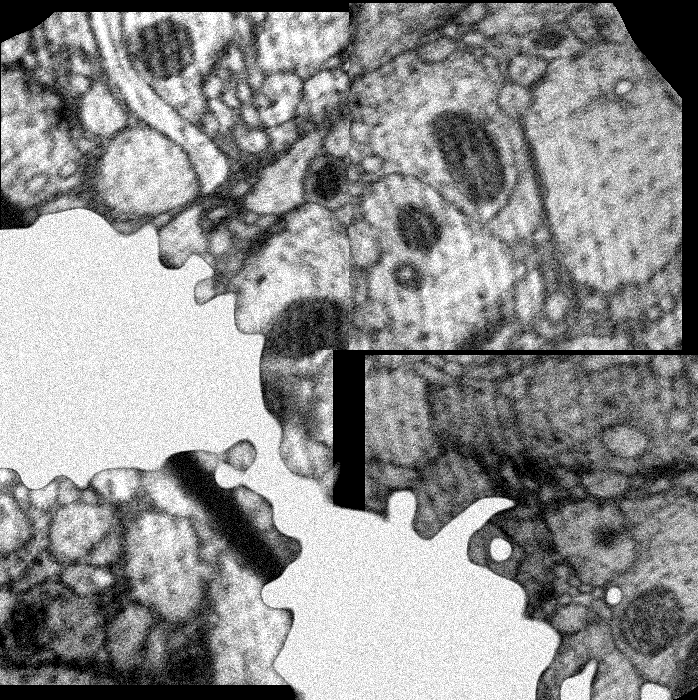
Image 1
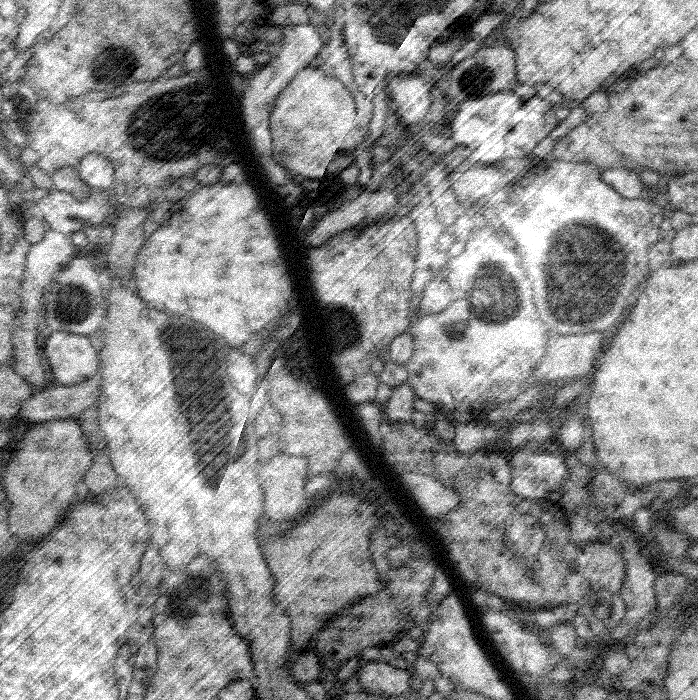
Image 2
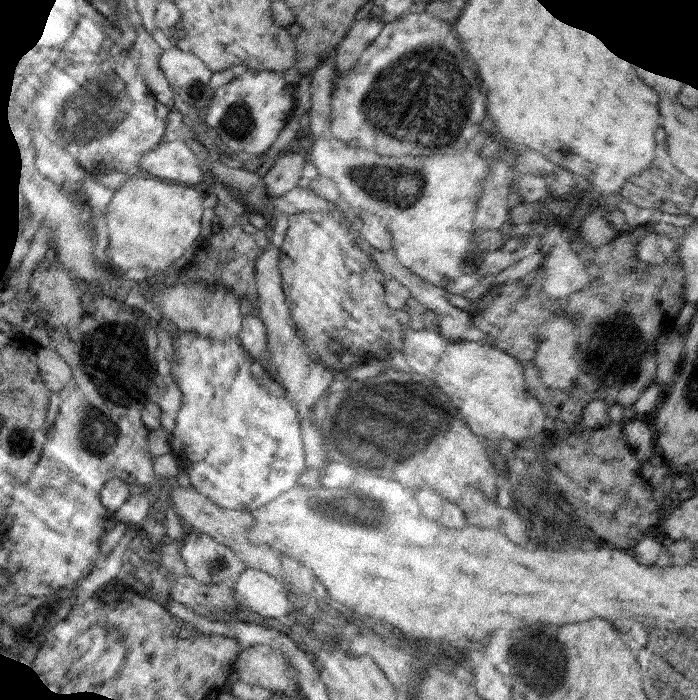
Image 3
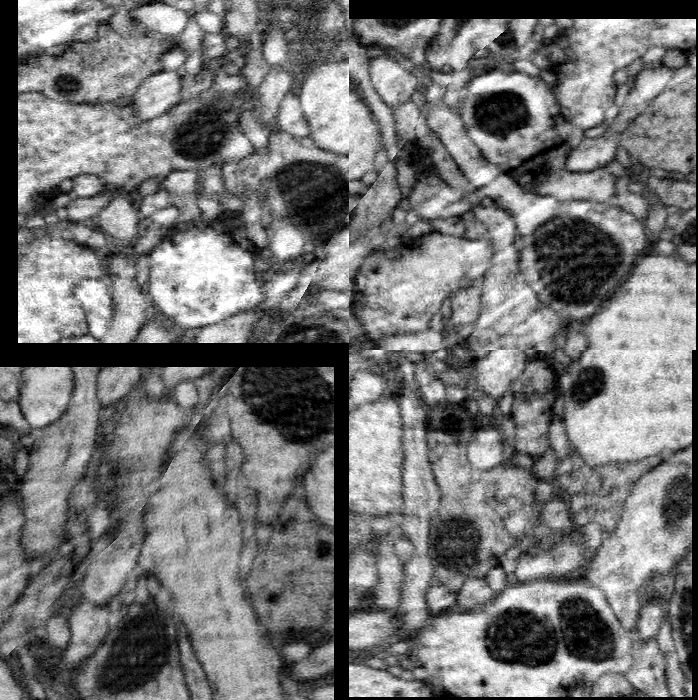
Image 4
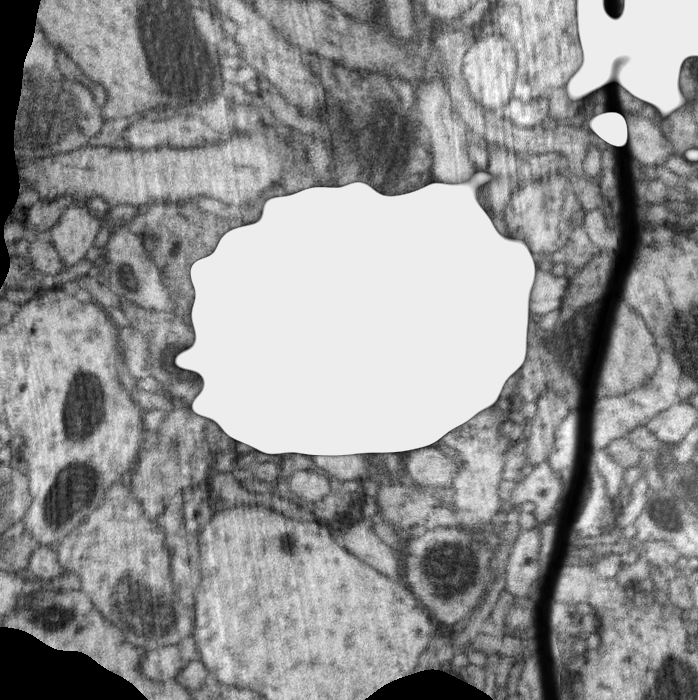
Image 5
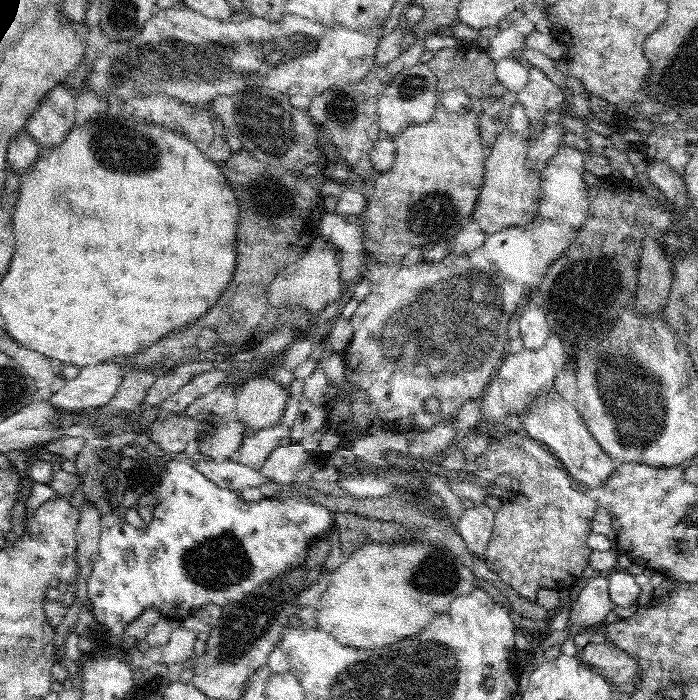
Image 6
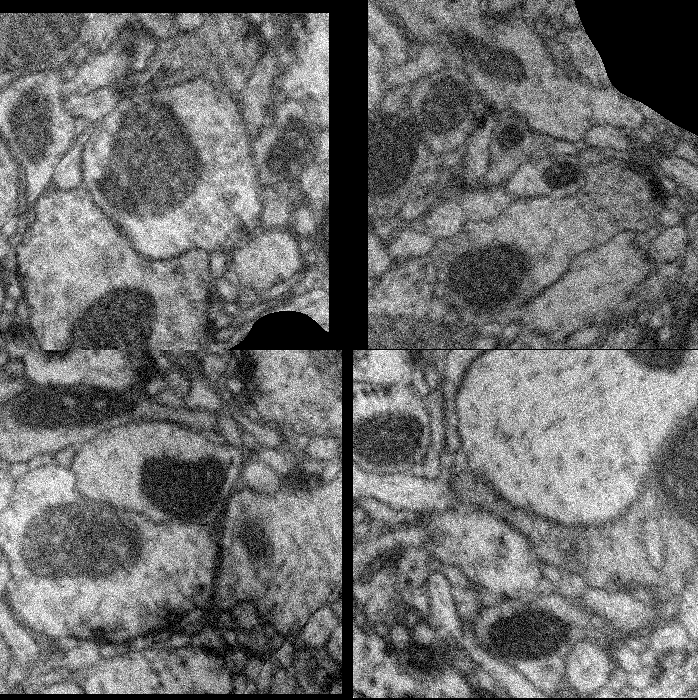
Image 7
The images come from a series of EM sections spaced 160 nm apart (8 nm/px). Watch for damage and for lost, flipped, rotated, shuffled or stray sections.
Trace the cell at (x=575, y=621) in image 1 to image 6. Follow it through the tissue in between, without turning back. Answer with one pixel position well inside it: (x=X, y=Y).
(x=480, y=10)

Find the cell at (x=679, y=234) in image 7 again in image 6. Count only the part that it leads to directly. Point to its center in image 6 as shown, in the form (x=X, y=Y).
(x=539, y=96)

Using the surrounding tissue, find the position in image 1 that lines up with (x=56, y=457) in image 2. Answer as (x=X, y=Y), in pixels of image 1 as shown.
(x=170, y=577)

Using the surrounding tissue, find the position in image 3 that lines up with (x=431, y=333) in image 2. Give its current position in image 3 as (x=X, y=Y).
(x=396, y=254)

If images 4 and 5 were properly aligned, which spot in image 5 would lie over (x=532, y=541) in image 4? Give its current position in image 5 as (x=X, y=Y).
(x=177, y=448)

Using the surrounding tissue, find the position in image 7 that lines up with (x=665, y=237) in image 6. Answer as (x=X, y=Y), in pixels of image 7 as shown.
(x=261, y=118)

